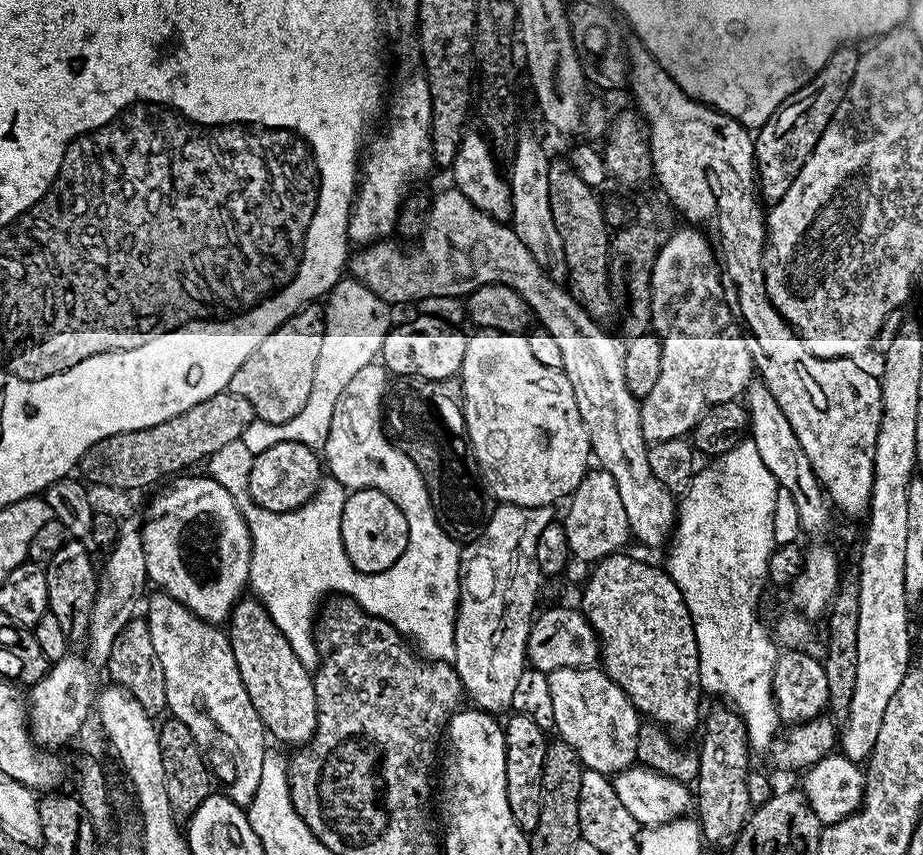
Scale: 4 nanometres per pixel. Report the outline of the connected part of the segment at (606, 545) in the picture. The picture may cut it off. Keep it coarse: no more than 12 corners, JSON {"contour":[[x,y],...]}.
{"contour":[[606,469],[586,473],[562,523],[577,561],[629,543],[626,509]]}

